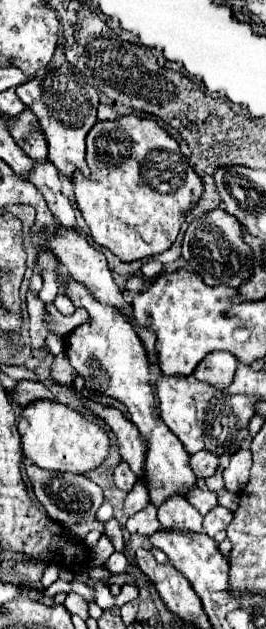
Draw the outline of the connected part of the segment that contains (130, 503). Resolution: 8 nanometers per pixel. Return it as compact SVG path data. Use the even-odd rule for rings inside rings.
M137 482L137 484L133 486L133 492L127 494L125 504L123 504L123 510L125 510L127 516L133 516L133 514L137 514L139 510L143 510L147 504L149 504L149 492L147 492L147 488L145 488L143 484Z

